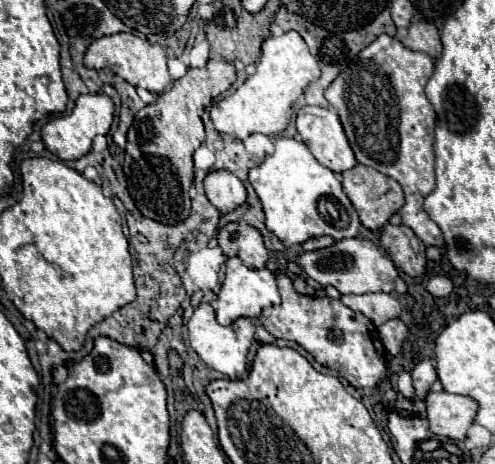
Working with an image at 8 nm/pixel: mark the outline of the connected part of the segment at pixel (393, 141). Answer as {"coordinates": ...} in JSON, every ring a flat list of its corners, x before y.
{"coordinates":[[379,35,345,69,341,69,335,81,325,89,325,99,337,109,355,159,361,165,373,167,375,171,395,179,403,187,405,205,399,211,403,225,413,229,413,233,427,243,425,247,443,247,445,239,441,229,423,211,423,199,435,189,435,155,431,141,431,135,435,133,435,111,425,95,425,83,433,75,433,65,435,63,429,55,403,47,403,43,395,37]]}

